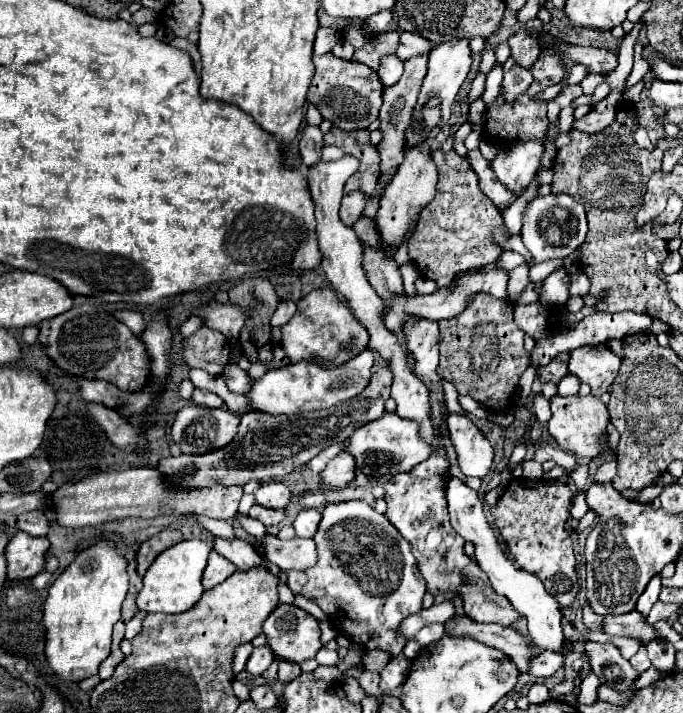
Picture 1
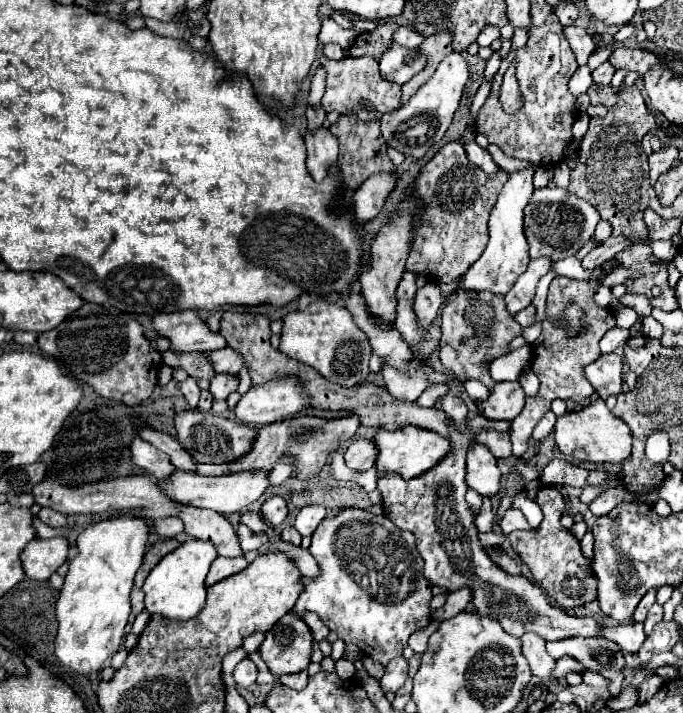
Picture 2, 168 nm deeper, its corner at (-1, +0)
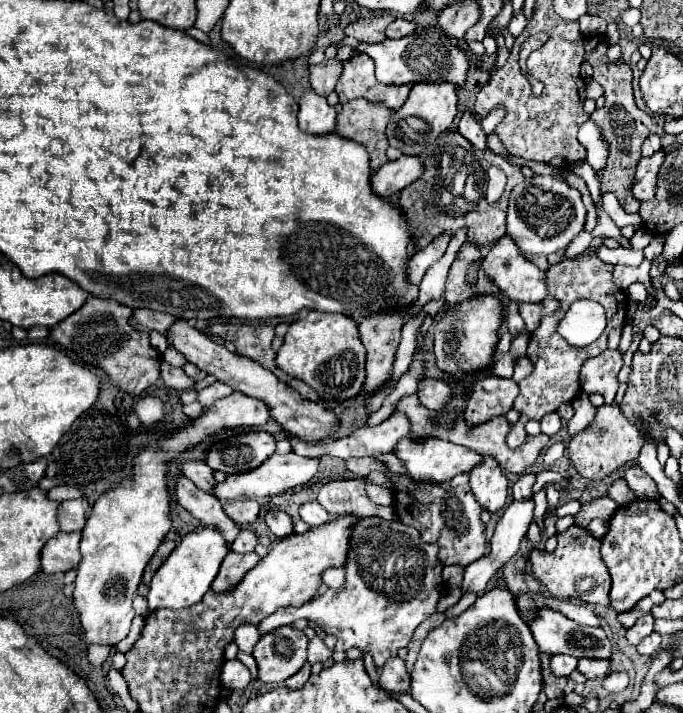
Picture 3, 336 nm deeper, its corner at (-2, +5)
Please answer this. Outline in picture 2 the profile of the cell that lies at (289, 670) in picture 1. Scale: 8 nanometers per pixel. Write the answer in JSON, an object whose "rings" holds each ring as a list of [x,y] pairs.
{"rings":[[[307,671],[293,673],[293,675],[281,675],[279,683],[281,683],[281,685],[285,685],[285,687],[289,687],[289,689],[299,691],[299,689],[303,689],[303,687],[307,685]]]}

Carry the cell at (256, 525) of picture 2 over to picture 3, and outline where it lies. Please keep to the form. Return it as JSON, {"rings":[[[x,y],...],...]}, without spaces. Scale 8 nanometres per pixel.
{"rings":[[[236,500],[236,502],[228,502],[224,506],[224,512],[230,516],[230,518],[242,518],[242,520],[234,520],[238,526],[246,526],[246,524],[252,524],[258,520],[258,512],[260,512],[260,506],[256,500]]]}

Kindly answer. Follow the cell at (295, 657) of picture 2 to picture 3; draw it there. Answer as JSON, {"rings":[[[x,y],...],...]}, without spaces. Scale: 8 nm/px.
{"rings":[[[292,626],[264,634],[252,652],[258,662],[258,678],[264,684],[280,684],[294,676],[306,662],[306,648],[306,634]]]}

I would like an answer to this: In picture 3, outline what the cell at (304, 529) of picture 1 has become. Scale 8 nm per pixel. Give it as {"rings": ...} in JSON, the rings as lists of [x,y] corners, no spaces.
{"rings":[[[306,502],[300,508],[300,518],[308,524],[308,526],[322,526],[324,522],[330,520],[330,514],[318,504],[318,502]]]}

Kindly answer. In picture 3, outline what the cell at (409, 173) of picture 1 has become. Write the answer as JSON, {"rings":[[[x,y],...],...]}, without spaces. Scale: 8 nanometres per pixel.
{"rings":[[[370,314],[358,324],[360,338],[368,350],[366,360],[366,392],[380,388],[392,372],[394,354],[400,342],[400,328],[404,326],[402,314]]]}

